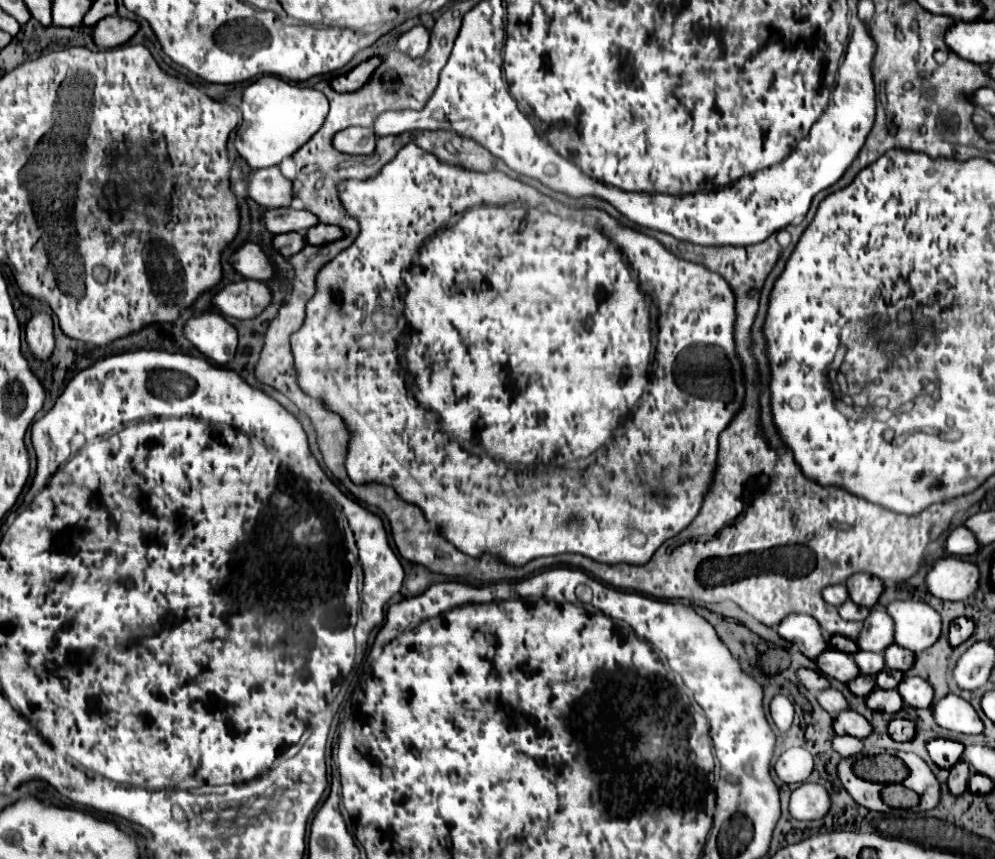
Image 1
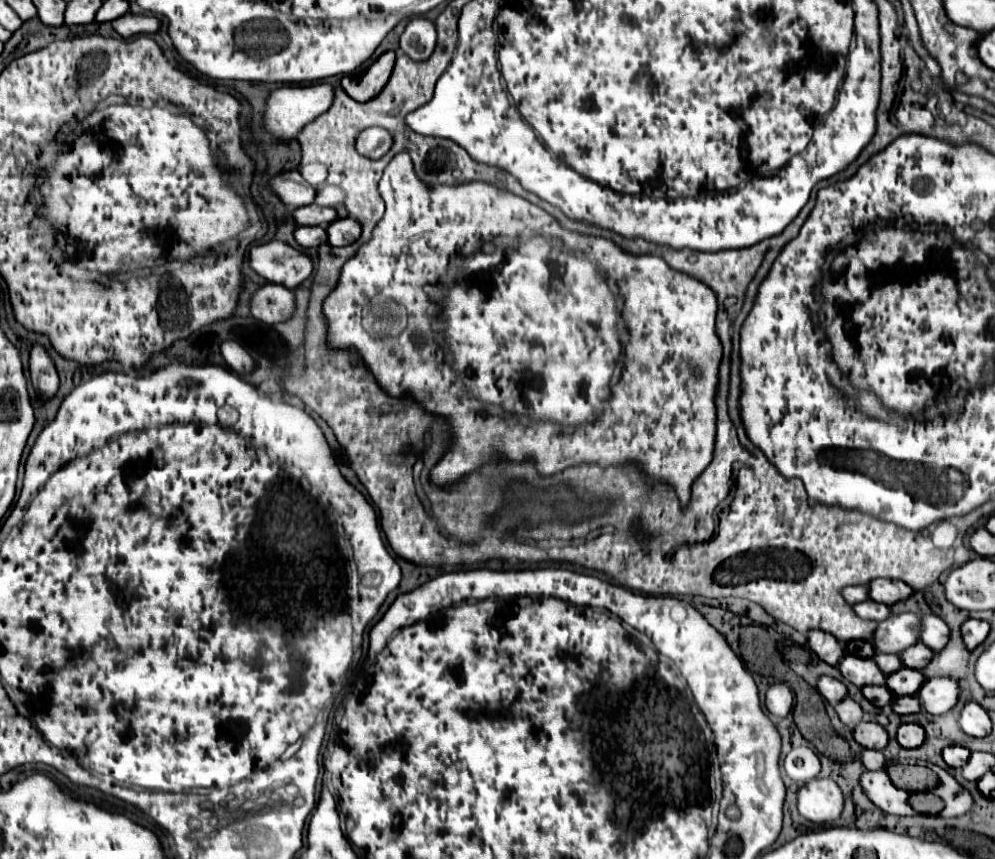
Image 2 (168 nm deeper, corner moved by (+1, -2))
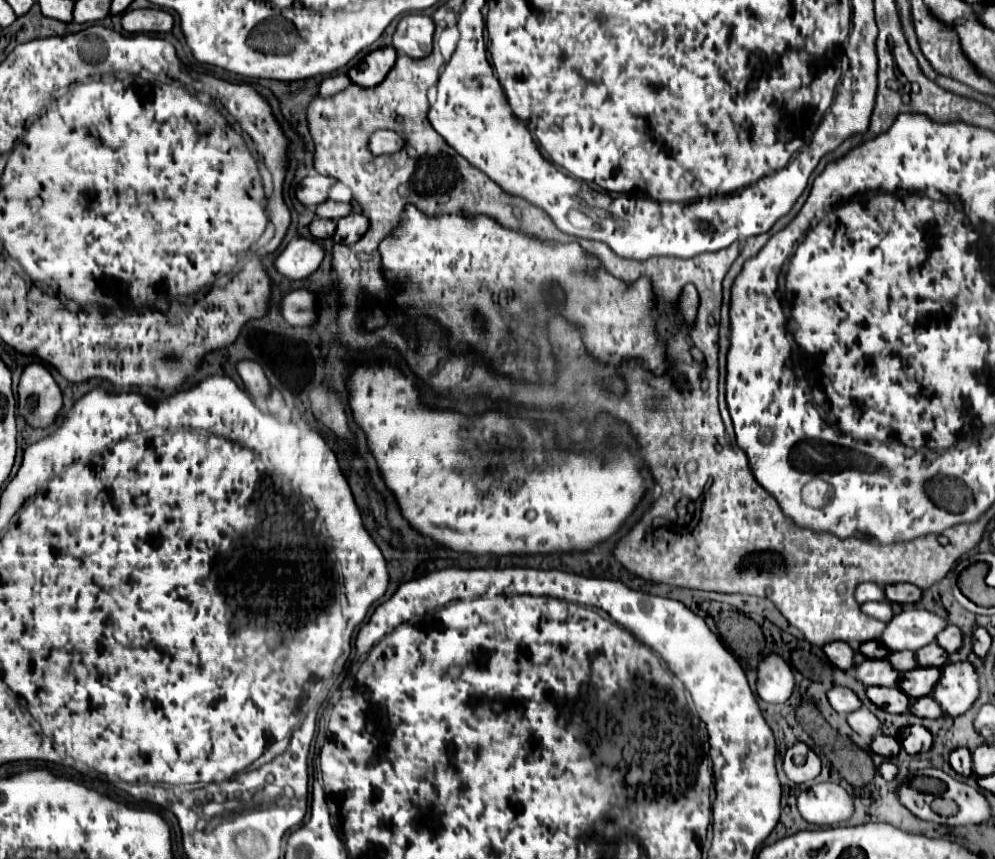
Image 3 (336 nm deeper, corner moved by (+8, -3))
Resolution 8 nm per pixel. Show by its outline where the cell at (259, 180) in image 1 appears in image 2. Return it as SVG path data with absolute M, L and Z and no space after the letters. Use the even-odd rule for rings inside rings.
M285 171L277 175L269 187L283 199L283 203L293 207L305 207L311 205L317 197L317 191L303 179L303 175L295 171Z

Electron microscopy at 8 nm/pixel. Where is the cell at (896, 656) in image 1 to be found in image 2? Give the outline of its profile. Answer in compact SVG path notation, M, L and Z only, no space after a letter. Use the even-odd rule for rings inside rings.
M915 643L913 647L909 647L901 653L901 659L903 659L905 667L923 669L931 661L931 655L933 655L933 651L929 647L925 647L925 643Z

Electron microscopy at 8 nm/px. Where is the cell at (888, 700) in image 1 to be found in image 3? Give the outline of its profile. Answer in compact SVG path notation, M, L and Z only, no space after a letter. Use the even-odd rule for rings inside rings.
M924 696L924 698L914 700L912 706L910 706L910 712L914 716L918 716L918 718L938 718L938 716L942 716L940 706L930 696Z

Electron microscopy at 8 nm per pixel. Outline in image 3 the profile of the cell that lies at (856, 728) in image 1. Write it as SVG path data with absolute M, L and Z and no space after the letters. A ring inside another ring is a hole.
M882 732L876 734L876 736L872 738L870 748L872 748L874 754L880 754L880 756L884 756L884 758L896 756L896 754L900 752L900 744L898 744L898 740L892 738L892 736L884 736Z

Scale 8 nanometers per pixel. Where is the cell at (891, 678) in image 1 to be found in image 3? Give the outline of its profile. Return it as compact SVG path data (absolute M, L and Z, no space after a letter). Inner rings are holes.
M914 668L914 670L904 672L896 686L908 698L916 700L920 696L928 696L938 678L940 678L940 670L938 668Z

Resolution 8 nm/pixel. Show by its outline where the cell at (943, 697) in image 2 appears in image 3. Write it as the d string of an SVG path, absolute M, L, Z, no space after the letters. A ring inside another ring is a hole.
M946 664L930 696L938 702L946 716L964 714L978 696L978 676L972 664Z

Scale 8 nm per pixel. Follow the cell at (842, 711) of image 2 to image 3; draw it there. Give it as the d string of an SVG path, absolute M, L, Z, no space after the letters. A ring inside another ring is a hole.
M858 708L850 714L846 714L846 722L850 724L850 728L856 734L860 734L866 740L870 740L876 732L880 732L880 722L868 708Z

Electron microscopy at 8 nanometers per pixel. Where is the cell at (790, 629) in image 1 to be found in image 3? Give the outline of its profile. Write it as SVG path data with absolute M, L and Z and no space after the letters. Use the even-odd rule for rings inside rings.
M828 642L822 646L826 658L840 670L850 670L854 664L854 650L846 642Z

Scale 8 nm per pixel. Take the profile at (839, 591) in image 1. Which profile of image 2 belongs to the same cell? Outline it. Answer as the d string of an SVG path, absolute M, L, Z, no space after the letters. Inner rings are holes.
M853 585L853 587L845 587L845 589L843 589L843 597L845 597L845 599L847 599L847 603L851 603L851 605L861 603L861 601L867 601L867 599L869 599L867 585Z

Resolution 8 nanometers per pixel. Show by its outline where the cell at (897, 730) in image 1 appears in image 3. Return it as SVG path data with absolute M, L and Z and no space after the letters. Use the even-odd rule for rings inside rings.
M906 726L896 736L908 754L918 754L932 746L932 734L924 726Z

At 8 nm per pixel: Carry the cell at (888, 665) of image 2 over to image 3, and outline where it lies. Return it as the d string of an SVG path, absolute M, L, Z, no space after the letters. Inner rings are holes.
M902 650L902 652L894 652L888 656L888 662L894 666L894 670L898 672L906 672L906 670L912 670L916 668L916 656L908 650Z

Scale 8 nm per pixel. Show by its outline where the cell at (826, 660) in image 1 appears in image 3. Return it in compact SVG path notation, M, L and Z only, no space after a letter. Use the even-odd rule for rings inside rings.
M862 658L862 662L856 662L856 680L864 686L896 686L896 680L900 674L888 666L888 660L870 660Z

